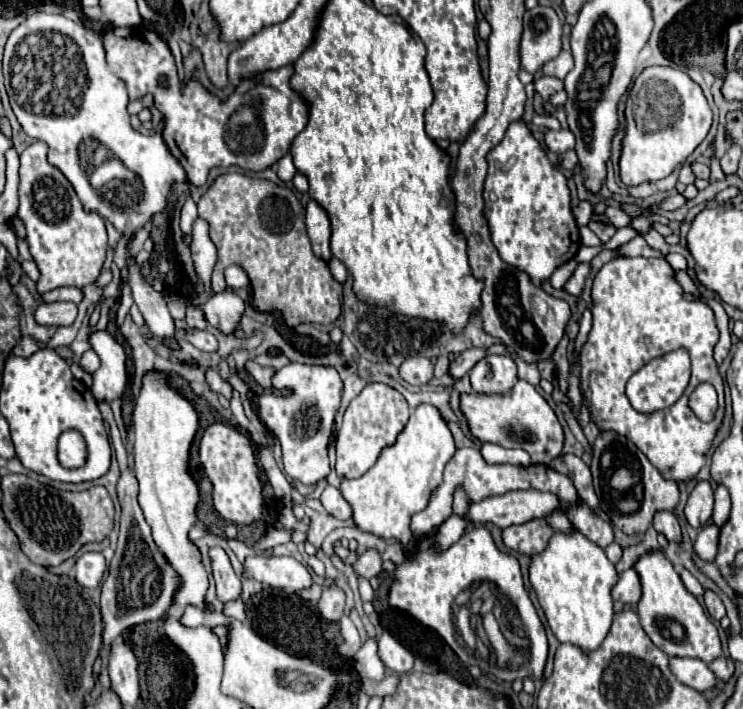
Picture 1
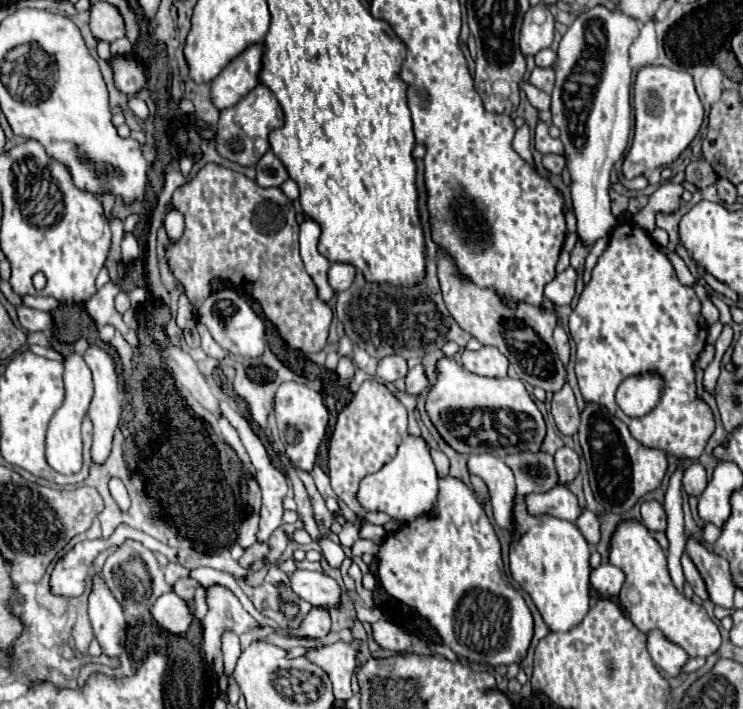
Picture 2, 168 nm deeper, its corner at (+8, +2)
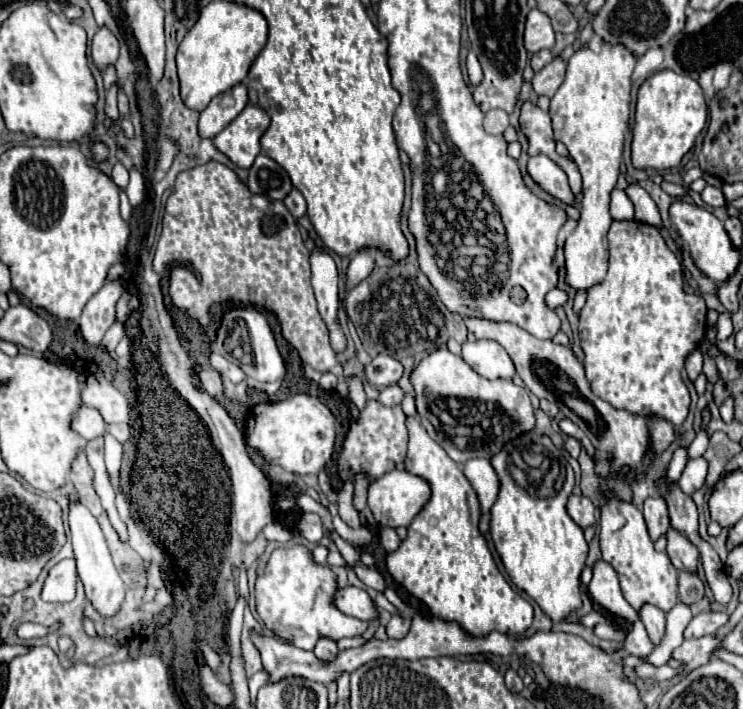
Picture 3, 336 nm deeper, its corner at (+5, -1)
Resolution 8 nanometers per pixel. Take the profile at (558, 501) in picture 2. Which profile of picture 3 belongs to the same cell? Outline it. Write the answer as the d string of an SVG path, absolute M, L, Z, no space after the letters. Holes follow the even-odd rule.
M571 496L569 498L569 504L567 504L567 512L569 516L581 526L581 528L587 528L587 526L593 526L595 524L595 506L589 498L585 496Z

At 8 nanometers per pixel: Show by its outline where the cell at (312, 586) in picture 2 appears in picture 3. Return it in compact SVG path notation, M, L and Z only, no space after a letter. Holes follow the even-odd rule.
M355 586L341 588L337 592L335 604L347 616L353 616L353 618L359 618L359 620L365 620L365 622L379 620L379 612L377 612L375 602L361 588L355 588Z

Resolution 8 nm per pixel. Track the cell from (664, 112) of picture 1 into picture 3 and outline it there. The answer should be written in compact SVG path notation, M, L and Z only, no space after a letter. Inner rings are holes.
M661 70L647 78L637 94L635 126L633 126L633 166L665 170L681 162L681 158L695 144L697 134L705 128L707 104L701 86L689 78L671 70Z

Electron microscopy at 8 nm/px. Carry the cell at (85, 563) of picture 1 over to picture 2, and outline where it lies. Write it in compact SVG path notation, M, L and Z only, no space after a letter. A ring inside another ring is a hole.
M94 539L94 541L82 541L78 545L74 545L54 567L52 575L50 575L50 587L56 595L64 595L64 597L74 597L74 595L82 595L86 589L86 579L88 573L92 569L92 561L98 557L102 545L102 539Z

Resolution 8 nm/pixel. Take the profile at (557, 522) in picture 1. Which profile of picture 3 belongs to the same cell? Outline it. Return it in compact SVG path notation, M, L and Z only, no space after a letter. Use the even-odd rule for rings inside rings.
M471 458L465 462L463 472L477 492L481 514L487 514L491 504L495 504L495 496L499 492L499 478L495 476L491 462L485 458Z

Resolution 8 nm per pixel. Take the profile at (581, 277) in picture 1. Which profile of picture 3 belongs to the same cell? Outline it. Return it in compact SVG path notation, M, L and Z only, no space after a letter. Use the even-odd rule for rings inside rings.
M553 288L553 290L545 296L545 302L547 302L547 306L549 306L551 310L555 310L557 306L563 306L565 300L567 300L567 294L565 294L563 290L559 290L559 288Z

